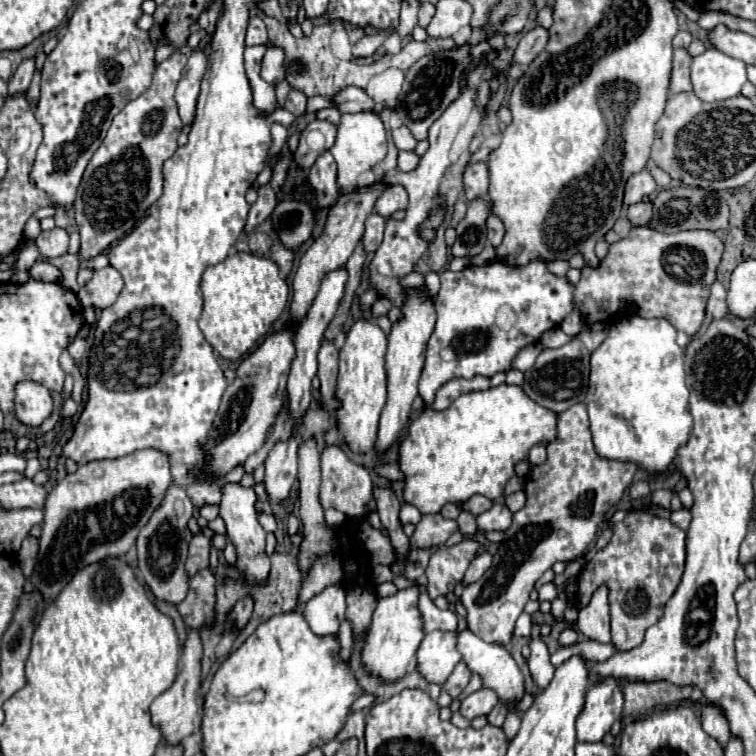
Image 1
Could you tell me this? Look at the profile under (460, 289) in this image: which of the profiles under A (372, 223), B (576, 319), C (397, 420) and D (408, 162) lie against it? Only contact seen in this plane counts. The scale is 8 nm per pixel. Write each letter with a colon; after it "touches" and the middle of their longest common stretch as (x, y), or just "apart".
A: apart
B: touches (565, 317)
C: touches (426, 346)
D: apart

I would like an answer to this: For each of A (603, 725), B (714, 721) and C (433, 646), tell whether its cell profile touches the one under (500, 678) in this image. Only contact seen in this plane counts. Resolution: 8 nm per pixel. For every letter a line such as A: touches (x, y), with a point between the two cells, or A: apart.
A: apart
B: apart
C: touches (457, 647)

